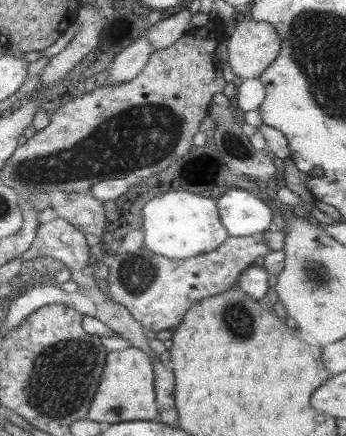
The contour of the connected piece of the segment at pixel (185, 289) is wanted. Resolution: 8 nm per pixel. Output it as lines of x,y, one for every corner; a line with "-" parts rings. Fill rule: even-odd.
231,236
219,250
190,259
170,259
150,248
142,249
138,253
116,252
109,261
111,275
108,279
108,296
114,302
130,308
134,317
148,331
157,333
180,327
195,303
230,291
238,285
242,274
255,265
256,259
266,257
272,252
266,239
261,236

